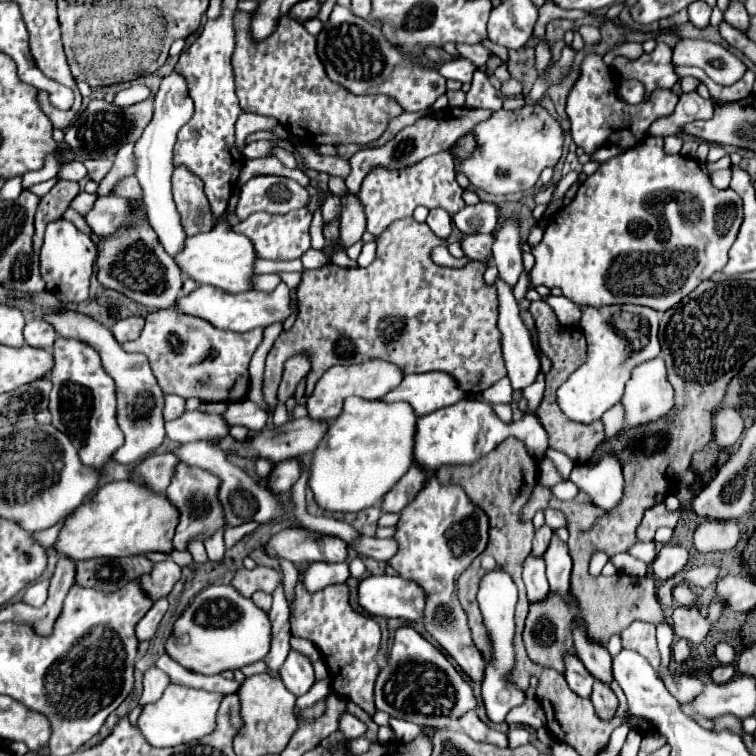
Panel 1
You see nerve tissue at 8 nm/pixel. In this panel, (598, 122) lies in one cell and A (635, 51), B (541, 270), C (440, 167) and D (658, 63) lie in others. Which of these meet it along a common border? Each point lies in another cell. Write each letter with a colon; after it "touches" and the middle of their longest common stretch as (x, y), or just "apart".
A: touches (605, 63)
B: touches (636, 145)
C: apart
D: touches (658, 88)

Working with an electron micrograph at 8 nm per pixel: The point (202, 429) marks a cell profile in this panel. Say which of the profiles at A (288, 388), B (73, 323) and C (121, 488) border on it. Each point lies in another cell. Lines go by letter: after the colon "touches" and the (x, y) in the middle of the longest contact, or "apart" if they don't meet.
A: apart
B: touches (165, 429)
C: apart

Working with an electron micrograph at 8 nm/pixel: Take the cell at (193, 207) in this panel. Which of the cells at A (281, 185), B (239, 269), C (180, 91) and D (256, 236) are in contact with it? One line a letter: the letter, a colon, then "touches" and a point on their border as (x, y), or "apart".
A: apart
B: touches (203, 231)
C: touches (175, 203)
D: apart

